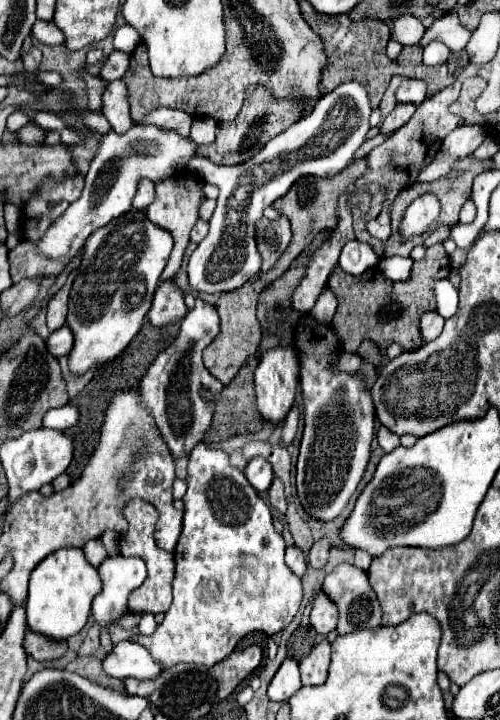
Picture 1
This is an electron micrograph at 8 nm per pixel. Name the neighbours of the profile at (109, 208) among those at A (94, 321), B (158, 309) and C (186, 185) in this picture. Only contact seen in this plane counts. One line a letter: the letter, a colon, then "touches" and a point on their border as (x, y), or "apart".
A: touches (103, 227)
B: apart
C: touches (169, 177)

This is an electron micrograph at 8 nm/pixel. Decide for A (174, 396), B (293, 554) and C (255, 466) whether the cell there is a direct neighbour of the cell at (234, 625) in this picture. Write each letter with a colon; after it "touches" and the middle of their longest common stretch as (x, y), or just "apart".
A: touches (194, 447)
B: touches (288, 566)
C: touches (249, 483)

